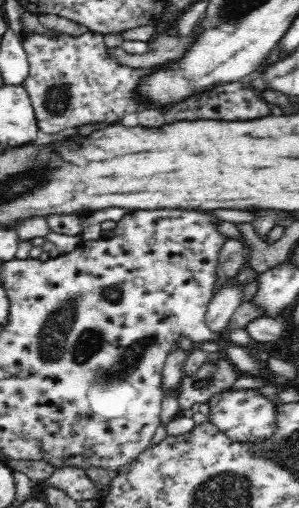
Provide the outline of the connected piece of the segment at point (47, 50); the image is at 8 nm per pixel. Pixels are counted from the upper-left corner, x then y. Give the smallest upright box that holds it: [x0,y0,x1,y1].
[21,30,158,133]

